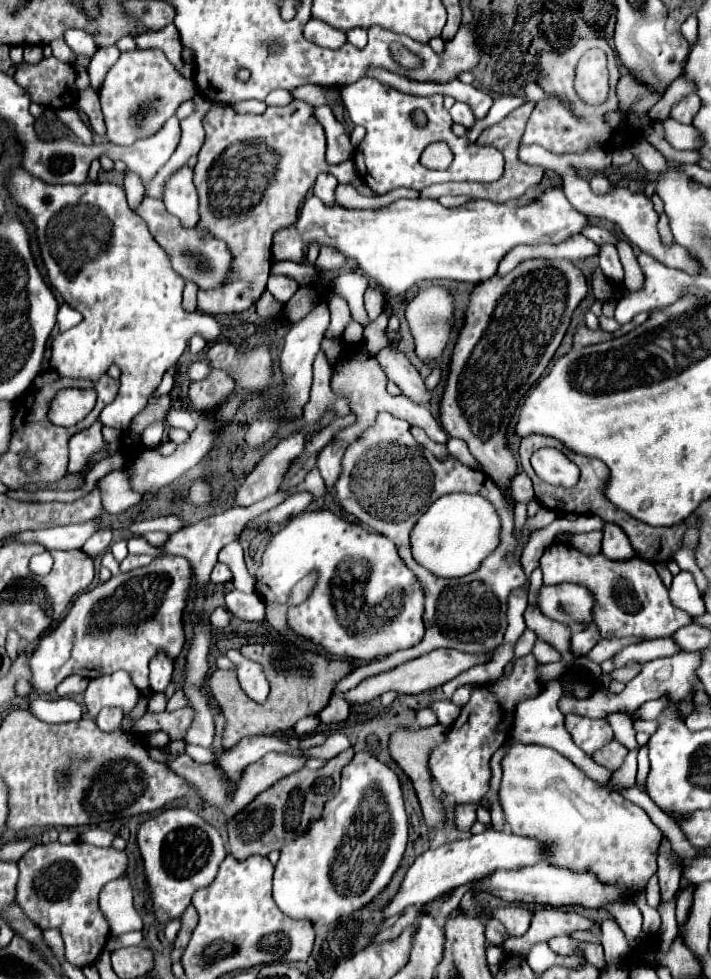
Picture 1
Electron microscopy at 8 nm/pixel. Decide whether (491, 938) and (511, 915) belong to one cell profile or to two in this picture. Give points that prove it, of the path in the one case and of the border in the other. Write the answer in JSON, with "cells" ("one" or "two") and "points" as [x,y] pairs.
{"cells":"two","points":[[489,915],[500,920],[500,922],[502,922],[502,924],[504,924],[504,926],[506,927],[506,930],[510,933],[511,937]]}

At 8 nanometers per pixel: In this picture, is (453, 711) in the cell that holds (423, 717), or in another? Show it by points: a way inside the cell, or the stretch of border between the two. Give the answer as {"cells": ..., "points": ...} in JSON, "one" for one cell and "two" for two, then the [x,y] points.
{"cells":"two","points":[[428,707],[437,716],[438,723]]}

